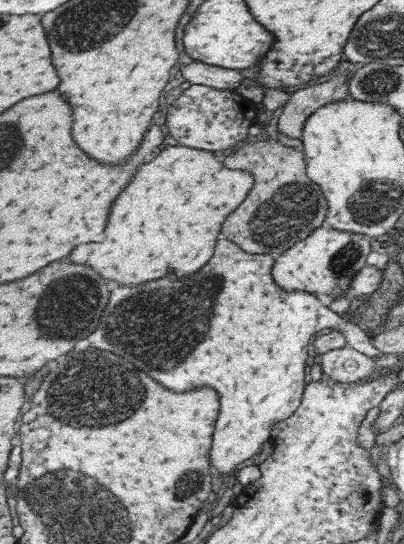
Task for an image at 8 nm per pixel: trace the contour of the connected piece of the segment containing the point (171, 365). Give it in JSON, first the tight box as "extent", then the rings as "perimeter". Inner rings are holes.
{"extent":[88,240,378,474],"perimeter":[[[218,240],[216,242],[216,256],[212,256],[212,264],[204,264],[204,268],[200,268],[200,272],[194,272],[194,274],[182,276],[182,278],[174,278],[172,276],[172,278],[152,280],[148,284],[142,284],[142,286],[120,286],[120,288],[116,288],[110,295],[110,304],[105,308],[106,312],[102,316],[100,326],[88,337],[92,341],[94,348],[116,353],[117,356],[130,360],[140,370],[148,372],[150,376],[156,376],[156,380],[160,380],[164,384],[164,388],[172,388],[172,392],[188,392],[188,390],[192,390],[192,388],[196,388],[200,384],[206,384],[210,388],[216,388],[216,392],[220,392],[220,420],[216,420],[216,440],[212,440],[212,448],[210,448],[210,464],[219,473],[226,474],[232,472],[236,468],[236,464],[244,462],[246,458],[250,458],[250,456],[259,452],[262,444],[269,441],[272,427],[280,423],[280,421],[288,419],[288,416],[294,413],[295,408],[301,401],[301,395],[305,386],[304,368],[306,368],[307,358],[306,347],[318,330],[330,328],[334,331],[340,331],[346,339],[347,347],[364,354],[367,358],[374,359],[376,354],[378,354],[378,351],[372,347],[369,336],[359,327],[348,322],[344,316],[340,316],[328,309],[328,307],[320,304],[313,294],[309,292],[302,293],[300,291],[288,292],[277,287],[271,277],[272,265],[273,258],[269,254],[266,254],[266,256],[262,256],[262,254],[246,254],[236,244],[232,244],[230,240]],[[224,314],[228,314],[228,320],[218,320]],[[194,326],[198,326],[196,332],[192,330]]]}

